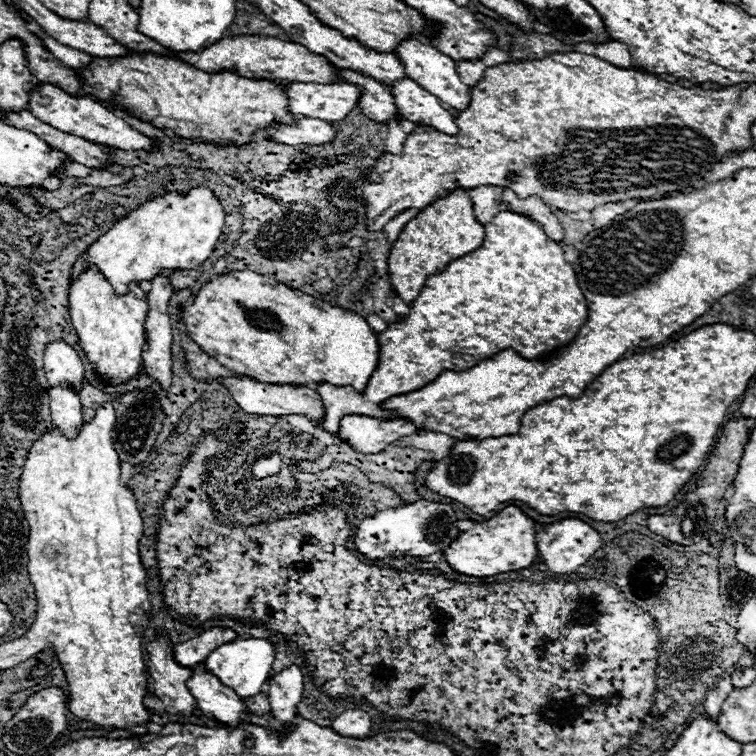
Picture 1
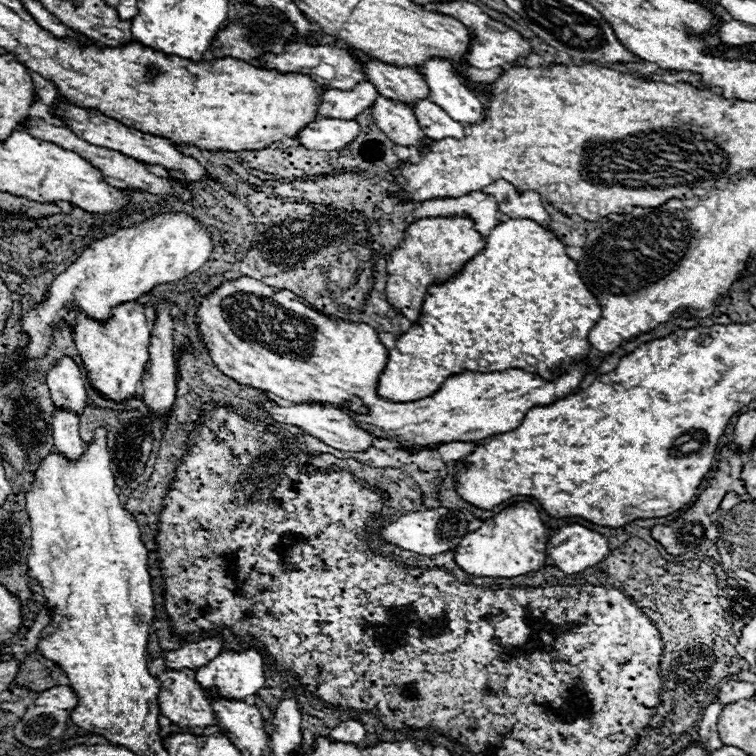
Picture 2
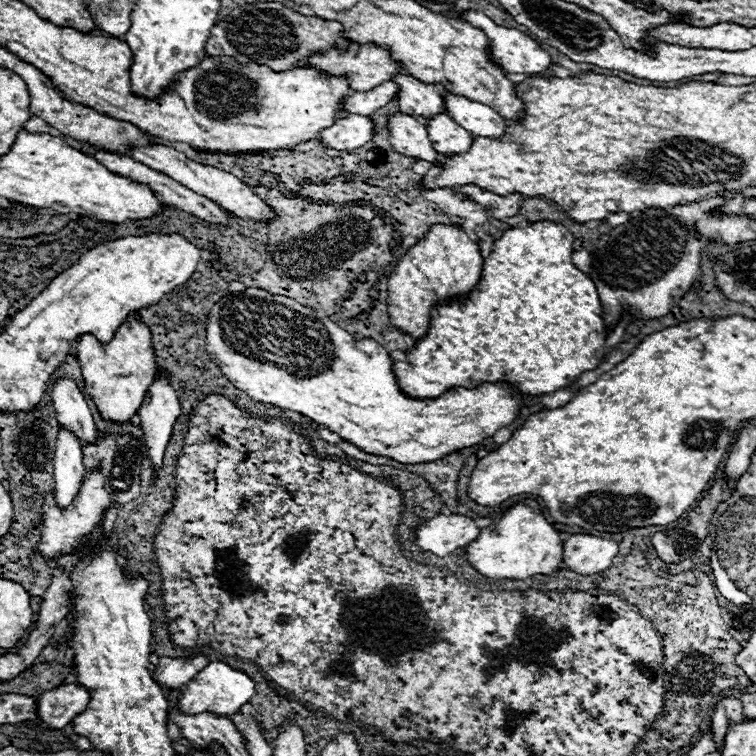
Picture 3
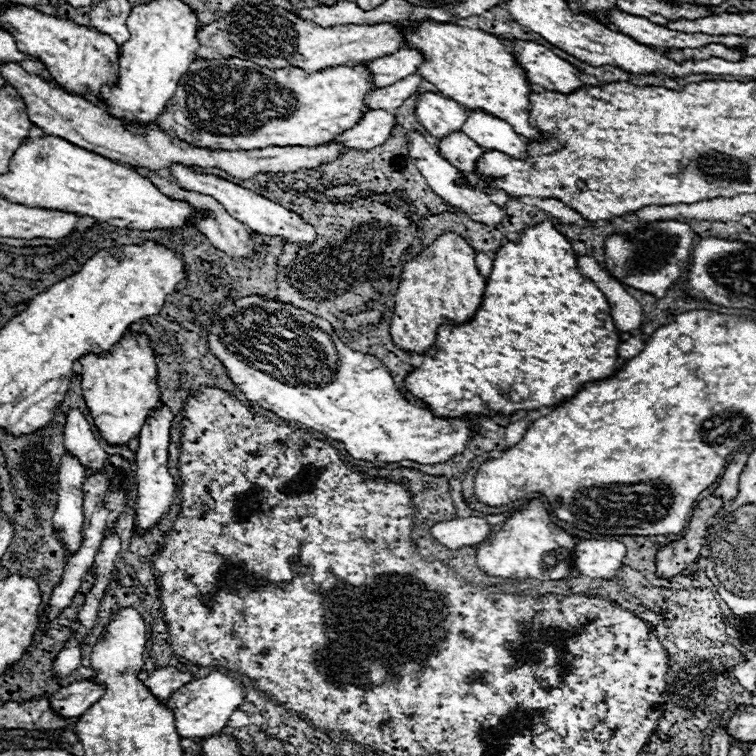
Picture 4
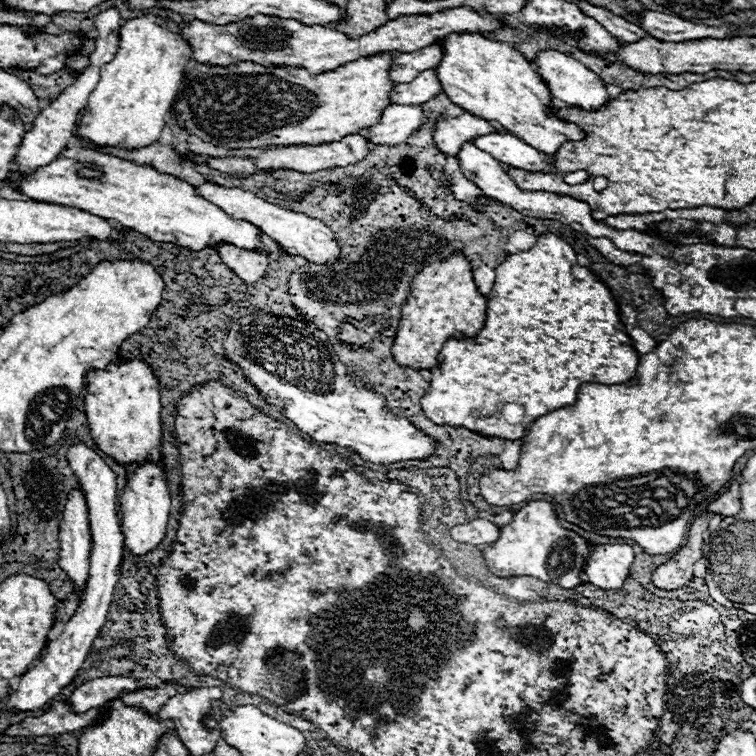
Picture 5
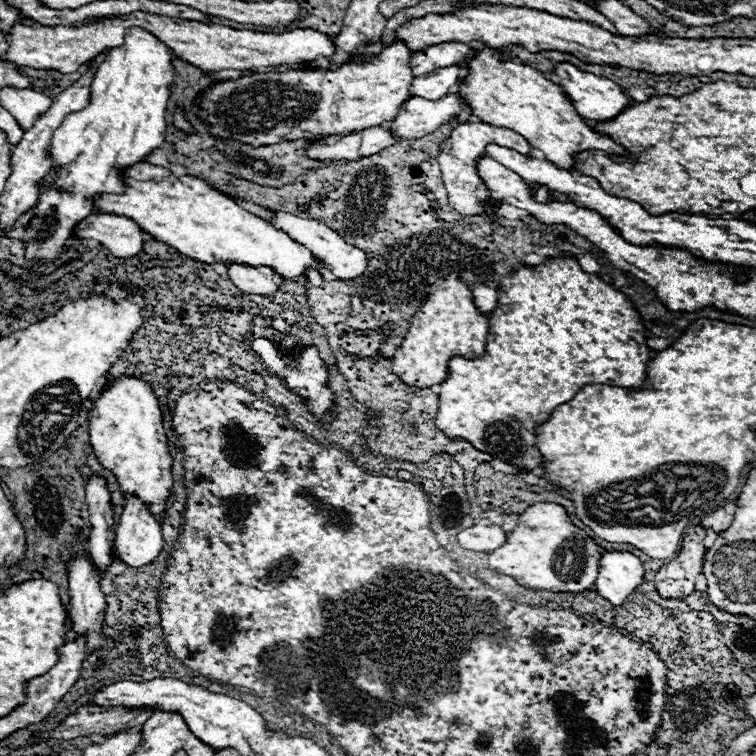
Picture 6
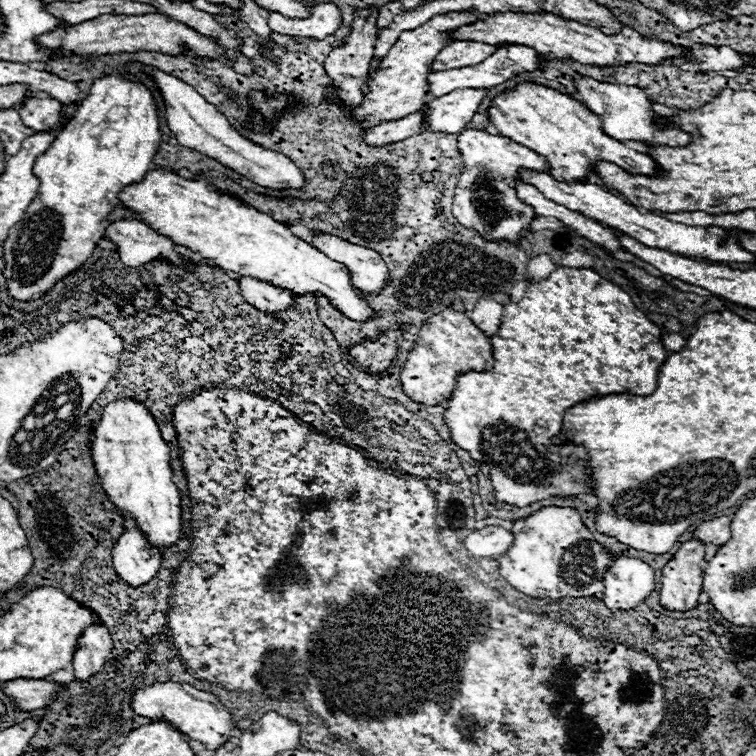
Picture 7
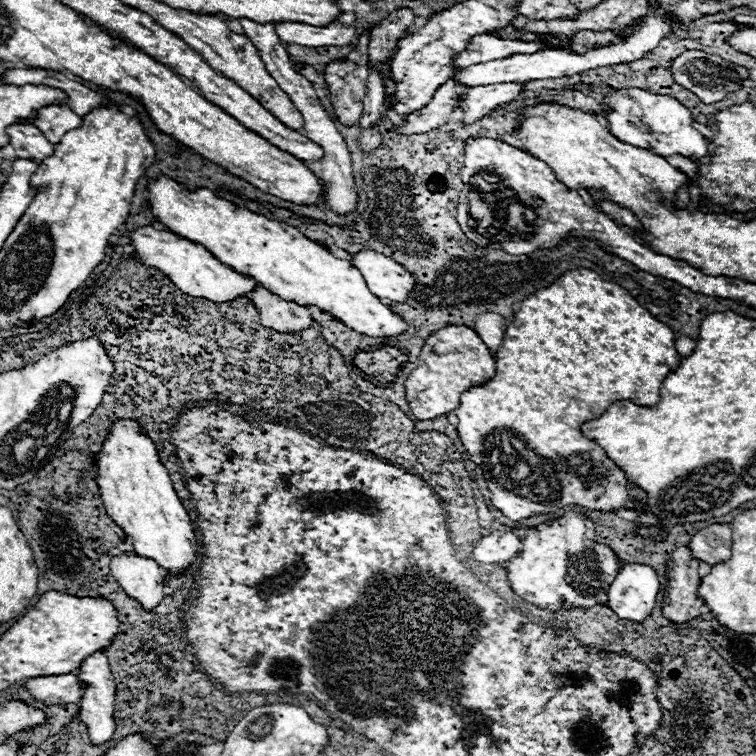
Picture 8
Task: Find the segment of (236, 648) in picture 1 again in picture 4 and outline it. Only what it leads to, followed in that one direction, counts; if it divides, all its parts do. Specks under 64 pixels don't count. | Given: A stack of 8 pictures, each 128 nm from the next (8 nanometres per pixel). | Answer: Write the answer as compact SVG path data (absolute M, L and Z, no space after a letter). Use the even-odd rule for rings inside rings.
M212 670L206 678L200 680L192 680L186 686L182 686L180 690L176 690L168 700L166 706L172 708L174 716L176 716L176 728L178 734L182 738L190 738L194 742L204 740L204 736L212 736L216 732L220 732L230 714L240 706L240 702L244 700L244 688L240 682L236 682L234 678L228 678L226 674Z

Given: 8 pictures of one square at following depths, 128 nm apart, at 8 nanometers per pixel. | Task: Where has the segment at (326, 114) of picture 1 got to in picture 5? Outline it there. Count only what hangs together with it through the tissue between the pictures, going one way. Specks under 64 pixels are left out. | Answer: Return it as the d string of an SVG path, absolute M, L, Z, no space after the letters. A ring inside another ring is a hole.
M436 70L420 72L412 84L396 84L390 92L392 104L424 104L436 98L442 92L442 84L438 80Z

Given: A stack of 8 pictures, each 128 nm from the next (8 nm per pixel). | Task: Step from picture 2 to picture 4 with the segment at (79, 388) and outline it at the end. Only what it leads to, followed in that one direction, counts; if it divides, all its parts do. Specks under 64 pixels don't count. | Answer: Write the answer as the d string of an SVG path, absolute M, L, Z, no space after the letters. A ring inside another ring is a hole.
M70 410L64 426L64 446L66 452L78 456L80 464L86 466L88 472L102 472L106 464L106 452L96 442L90 424L78 410Z

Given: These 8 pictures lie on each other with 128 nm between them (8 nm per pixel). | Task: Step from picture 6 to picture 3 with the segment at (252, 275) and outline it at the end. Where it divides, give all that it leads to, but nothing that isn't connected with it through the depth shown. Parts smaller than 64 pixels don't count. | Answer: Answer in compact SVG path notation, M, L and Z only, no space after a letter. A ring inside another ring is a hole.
M86 146L86 148L84 148L84 152L90 152L90 154L92 154L100 164L104 164L108 170L112 170L112 172L116 172L116 174L120 174L120 176L126 176L126 178L138 180L140 184L150 186L150 190L152 190L152 192L154 192L154 194L156 194L164 204L170 204L170 206L174 206L174 208L180 208L180 210L188 212L190 216L196 216L198 220L204 220L204 222L208 222L208 224L228 226L228 214L226 214L226 212L224 212L216 202L212 202L212 200L208 200L208 198L204 198L204 196L200 196L200 194L192 192L190 188L186 188L186 186L178 184L176 180L168 178L166 174L162 174L162 172L158 172L158 170L154 170L154 168L146 166L146 164L140 164L140 162L136 162L136 160L128 158L128 156L114 154L114 152L96 150L96 148L90 148L90 146Z

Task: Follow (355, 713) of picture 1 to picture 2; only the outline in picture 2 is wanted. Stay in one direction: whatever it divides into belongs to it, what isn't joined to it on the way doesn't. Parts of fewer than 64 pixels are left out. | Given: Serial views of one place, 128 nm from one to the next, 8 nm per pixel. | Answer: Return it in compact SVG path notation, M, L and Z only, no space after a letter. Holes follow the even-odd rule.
M348 720L348 722L342 722L340 726L332 728L328 738L332 742L344 742L344 744L360 746L364 742L364 738L366 738L366 730L358 720Z

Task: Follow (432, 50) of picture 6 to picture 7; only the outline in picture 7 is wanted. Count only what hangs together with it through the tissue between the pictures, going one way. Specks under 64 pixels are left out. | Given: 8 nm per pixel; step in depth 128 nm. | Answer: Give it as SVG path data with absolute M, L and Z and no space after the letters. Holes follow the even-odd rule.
M456 40L454 44L446 46L434 60L434 70L452 70L452 68L464 68L484 62L492 52L496 52L500 46L484 44L484 42L470 42L470 40Z

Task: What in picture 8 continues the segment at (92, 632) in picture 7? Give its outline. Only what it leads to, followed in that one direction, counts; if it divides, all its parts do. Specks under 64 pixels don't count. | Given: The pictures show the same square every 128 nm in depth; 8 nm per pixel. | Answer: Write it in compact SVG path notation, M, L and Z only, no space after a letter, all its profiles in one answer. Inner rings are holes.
M94 652L92 656L88 656L84 660L84 664L80 666L78 678L86 684L90 684L90 688L86 690L86 694L80 700L80 718L88 728L88 738L92 746L104 746L106 742L112 740L114 730L116 730L116 722L114 722L114 696L116 696L116 684L112 680L110 674L110 666L108 666L108 658L104 652Z

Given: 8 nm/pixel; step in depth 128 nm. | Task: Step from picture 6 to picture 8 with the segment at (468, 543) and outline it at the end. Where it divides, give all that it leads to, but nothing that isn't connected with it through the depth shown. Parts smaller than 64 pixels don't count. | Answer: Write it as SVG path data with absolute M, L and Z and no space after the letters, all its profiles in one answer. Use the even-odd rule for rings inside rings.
M490 532L474 546L474 558L482 564L506 564L522 552L522 540L512 532Z

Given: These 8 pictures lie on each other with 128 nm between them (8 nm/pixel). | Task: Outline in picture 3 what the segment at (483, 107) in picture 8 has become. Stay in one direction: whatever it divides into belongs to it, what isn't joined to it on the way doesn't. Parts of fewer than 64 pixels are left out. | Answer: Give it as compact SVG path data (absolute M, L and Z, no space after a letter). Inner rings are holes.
M346 116L334 126L322 130L320 142L336 150L354 150L364 146L374 136L374 120L370 116Z

